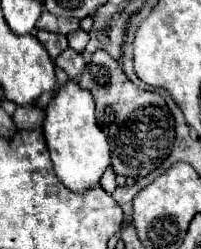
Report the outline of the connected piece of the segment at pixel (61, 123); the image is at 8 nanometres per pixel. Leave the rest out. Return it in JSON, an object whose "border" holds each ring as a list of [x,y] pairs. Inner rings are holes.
{"border":[[[76,82],[62,86],[46,108],[42,130],[54,162],[54,170],[68,190],[82,194],[100,186],[102,174],[110,168],[110,144],[106,134],[96,124],[94,98],[90,98],[88,90],[82,90]]]}

